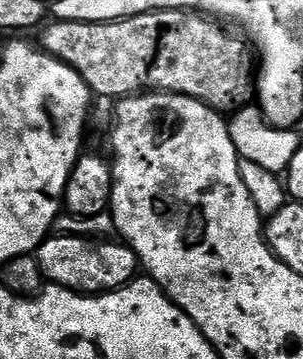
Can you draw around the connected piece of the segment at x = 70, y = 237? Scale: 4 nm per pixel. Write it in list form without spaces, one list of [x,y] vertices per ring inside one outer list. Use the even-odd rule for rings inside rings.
[[[73,234],[50,236],[37,247],[36,260],[42,275],[52,285],[62,286],[77,294],[109,294],[129,285],[139,274],[137,253],[124,241],[94,240],[89,236],[76,238]]]

